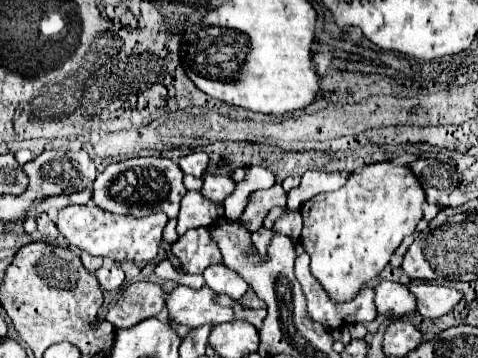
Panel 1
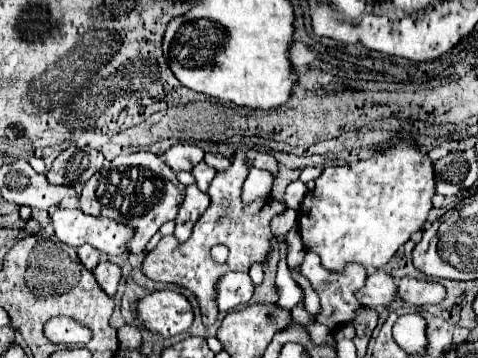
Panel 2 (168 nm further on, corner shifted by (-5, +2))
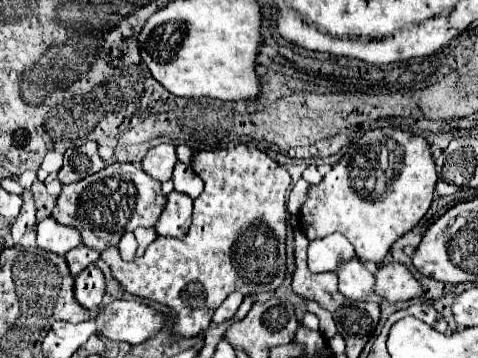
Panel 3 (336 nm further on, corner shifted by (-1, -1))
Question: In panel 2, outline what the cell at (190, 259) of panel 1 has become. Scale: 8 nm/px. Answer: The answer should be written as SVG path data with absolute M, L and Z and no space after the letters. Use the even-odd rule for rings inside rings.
M237 150L231 158L231 166L227 170L217 170L207 194L211 198L209 208L203 212L203 216L197 220L193 234L187 242L179 244L175 236L163 236L159 244L145 256L141 262L141 272L155 282L169 282L187 288L193 292L199 300L199 308L203 314L203 324L213 324L217 318L217 278L223 278L227 272L249 272L251 264L265 262L271 250L271 218L281 214L285 206L277 202L273 196L259 198L251 204L245 204L241 200L241 186L247 178L247 168L243 166L245 158L251 158L255 166L269 170L273 176L277 176L277 160L271 154L255 152L255 150ZM215 244L225 244L229 248L229 258L225 264L217 264L211 258L211 248Z

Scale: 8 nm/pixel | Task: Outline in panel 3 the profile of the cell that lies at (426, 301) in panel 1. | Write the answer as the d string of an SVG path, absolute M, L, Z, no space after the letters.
M389 263L379 267L379 271L375 273L375 279L377 279L375 293L387 299L389 303L409 301L423 295L421 283L401 263Z

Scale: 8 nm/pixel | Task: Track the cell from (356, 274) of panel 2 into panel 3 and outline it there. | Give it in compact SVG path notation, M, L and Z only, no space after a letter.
M333 233L329 237L311 241L307 255L309 255L309 261L307 261L309 271L311 273L325 273L325 271L335 271L341 261L353 259L355 251L345 235Z

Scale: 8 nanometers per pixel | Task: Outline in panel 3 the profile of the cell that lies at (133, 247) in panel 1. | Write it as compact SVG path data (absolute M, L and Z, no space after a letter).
M47 217L37 225L37 245L57 255L65 255L83 245L83 239L73 225L61 225L53 217Z

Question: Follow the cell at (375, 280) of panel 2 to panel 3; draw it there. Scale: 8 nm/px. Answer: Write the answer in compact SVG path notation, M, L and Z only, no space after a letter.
M355 257L339 265L339 291L353 301L365 301L375 291L375 275L365 269L365 265Z

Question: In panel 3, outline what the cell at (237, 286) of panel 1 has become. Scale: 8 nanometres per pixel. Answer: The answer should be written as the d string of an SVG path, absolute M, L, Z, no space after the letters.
M233 291L233 293L231 293L231 295L229 295L229 297L215 309L213 323L223 323L223 321L231 319L231 317L237 313L241 301L243 301L243 295L241 295L239 291Z

